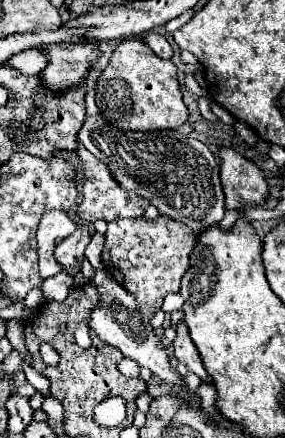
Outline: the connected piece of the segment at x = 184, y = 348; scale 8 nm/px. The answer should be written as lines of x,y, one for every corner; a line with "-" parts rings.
181,321
175,331
177,331
177,337
173,339
173,353
175,353
175,357
179,361
183,361
189,371
197,373
201,377
201,381
211,381
211,377
207,375
207,371
205,371
205,367
201,363
201,355
195,349
195,345
193,345
193,341
189,337
187,325

